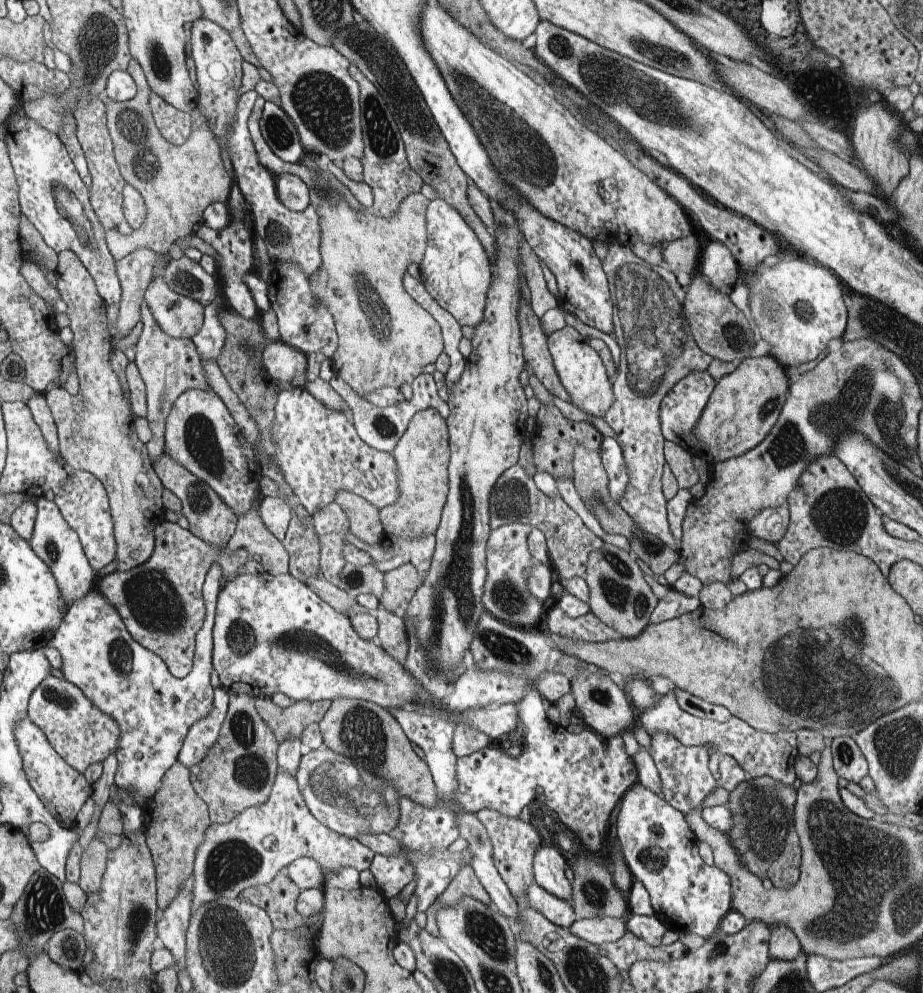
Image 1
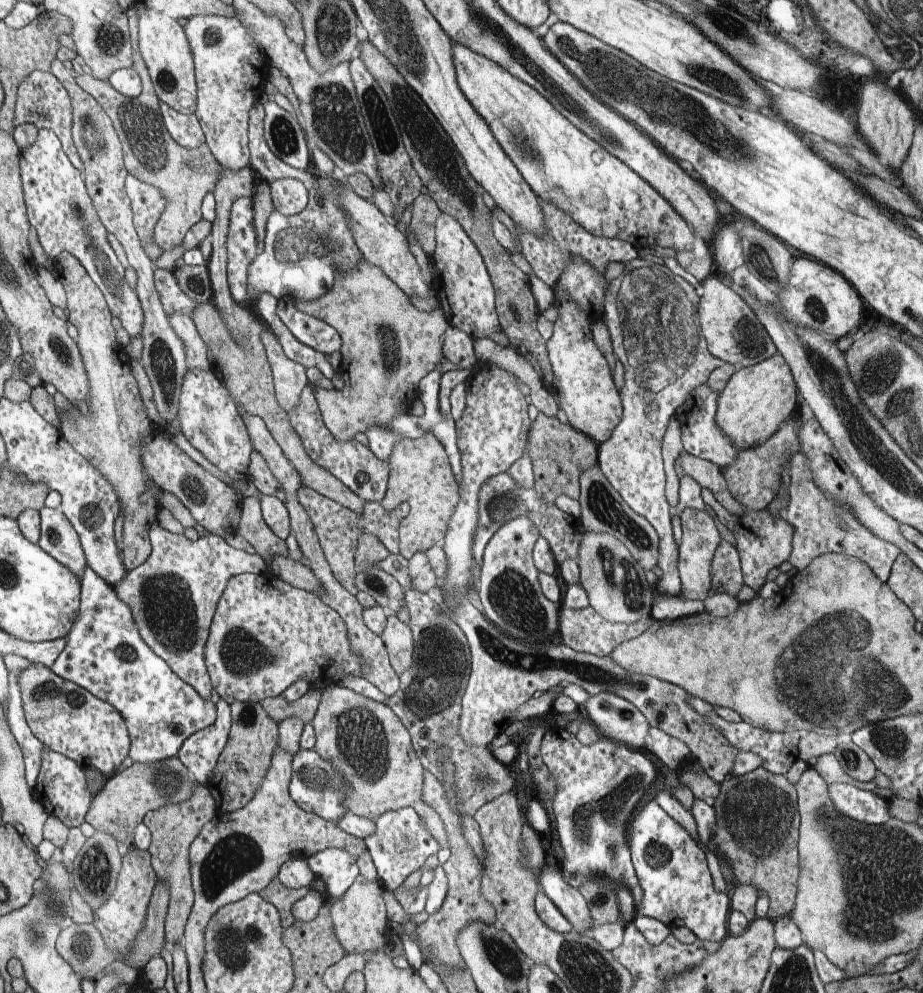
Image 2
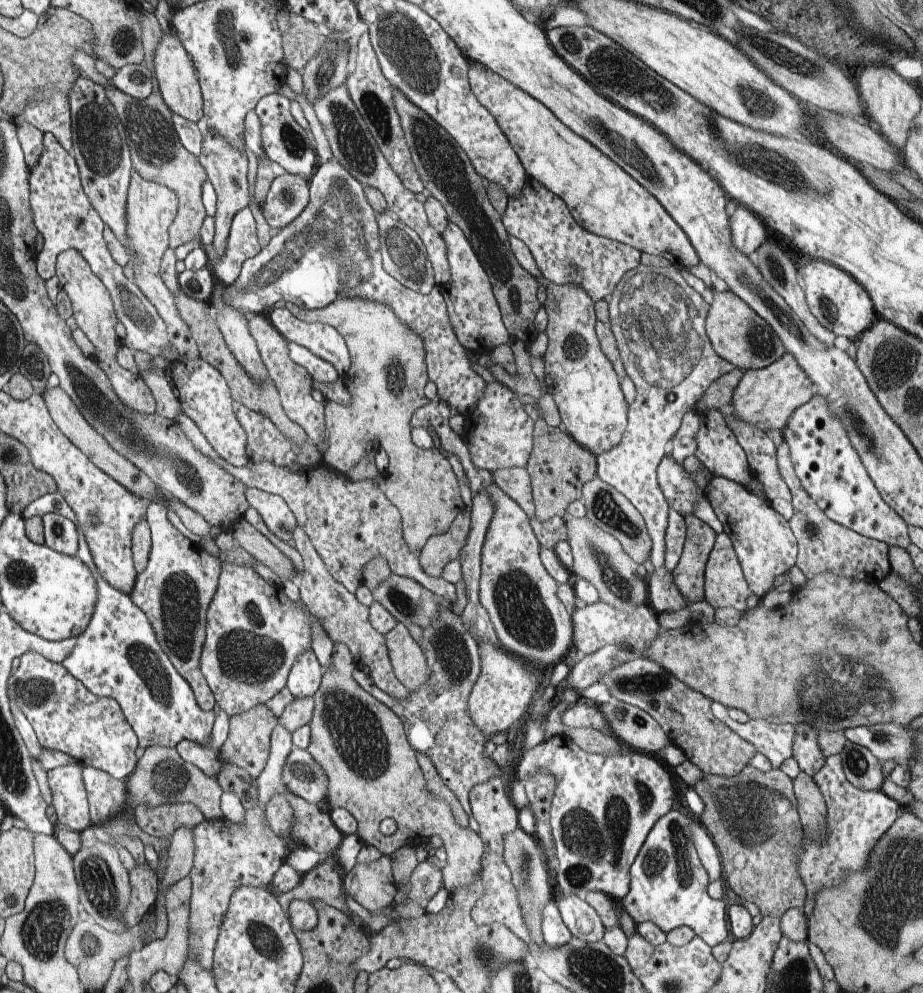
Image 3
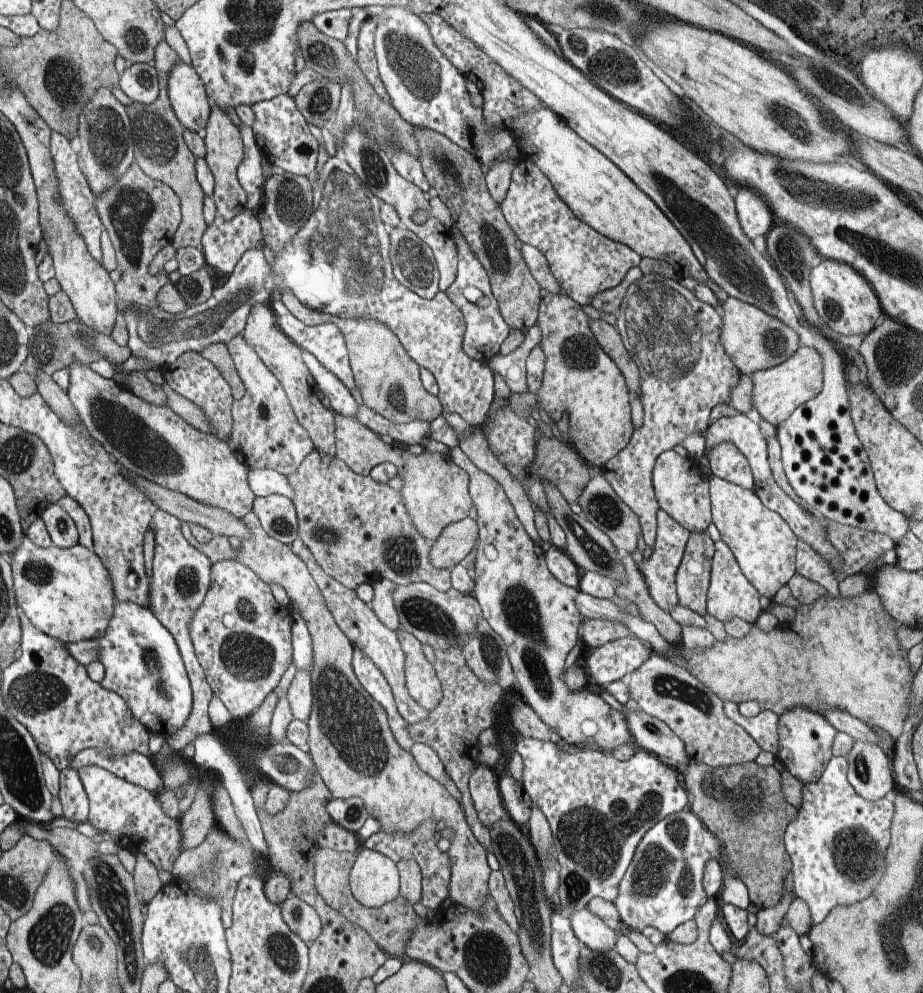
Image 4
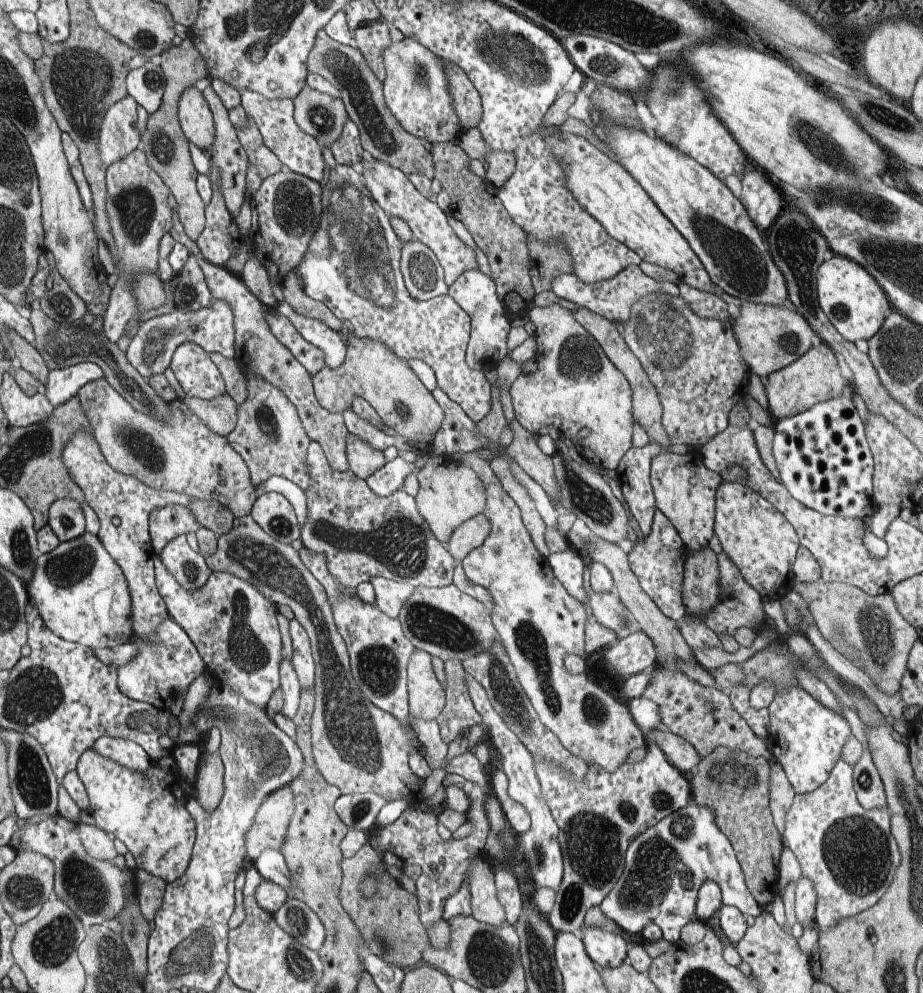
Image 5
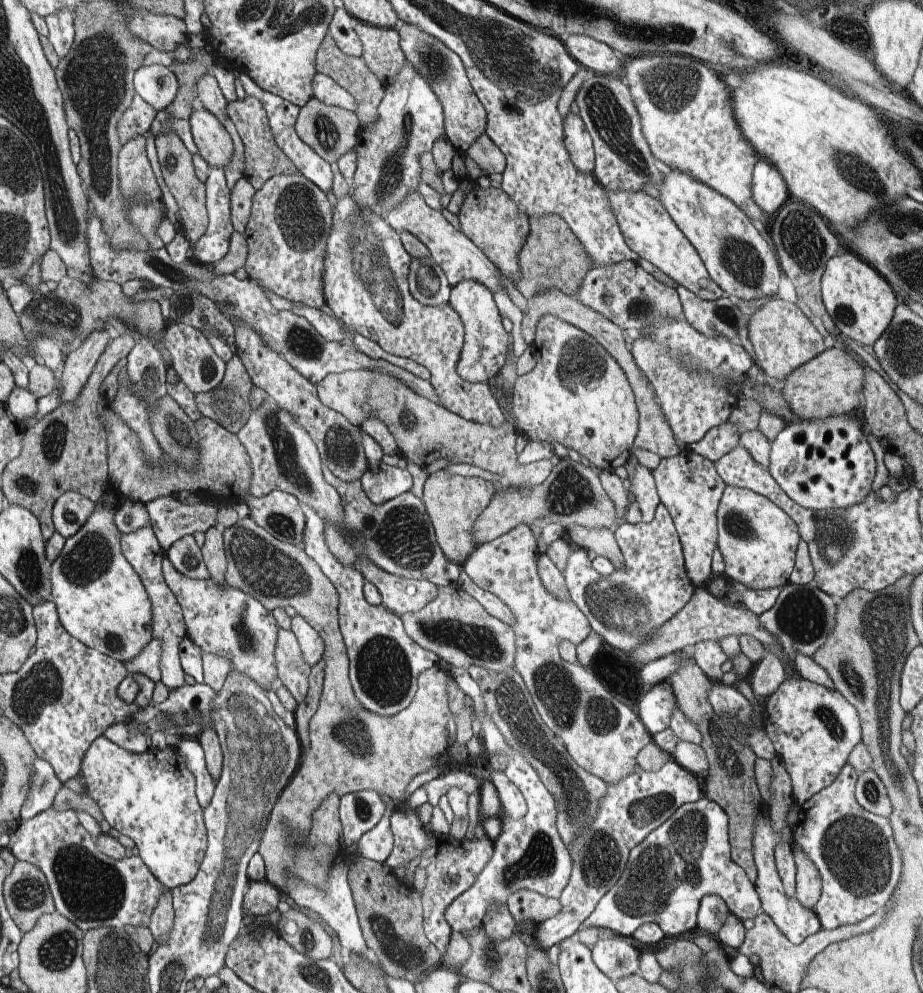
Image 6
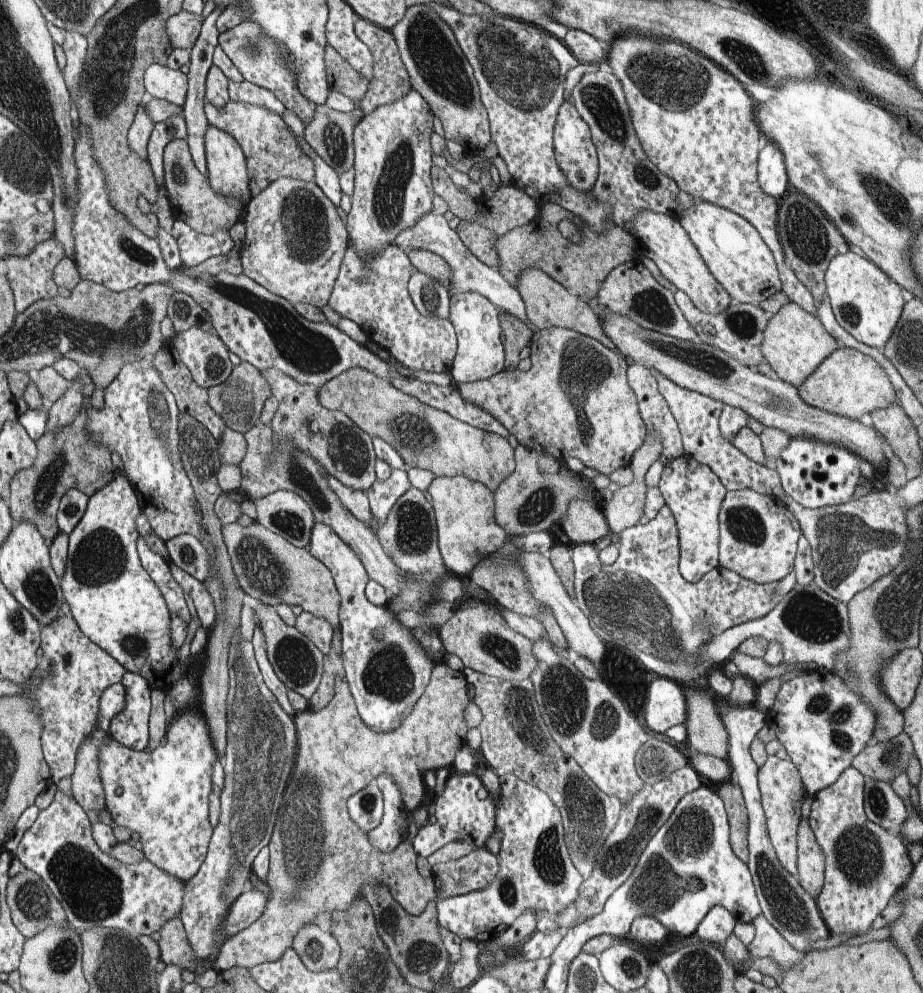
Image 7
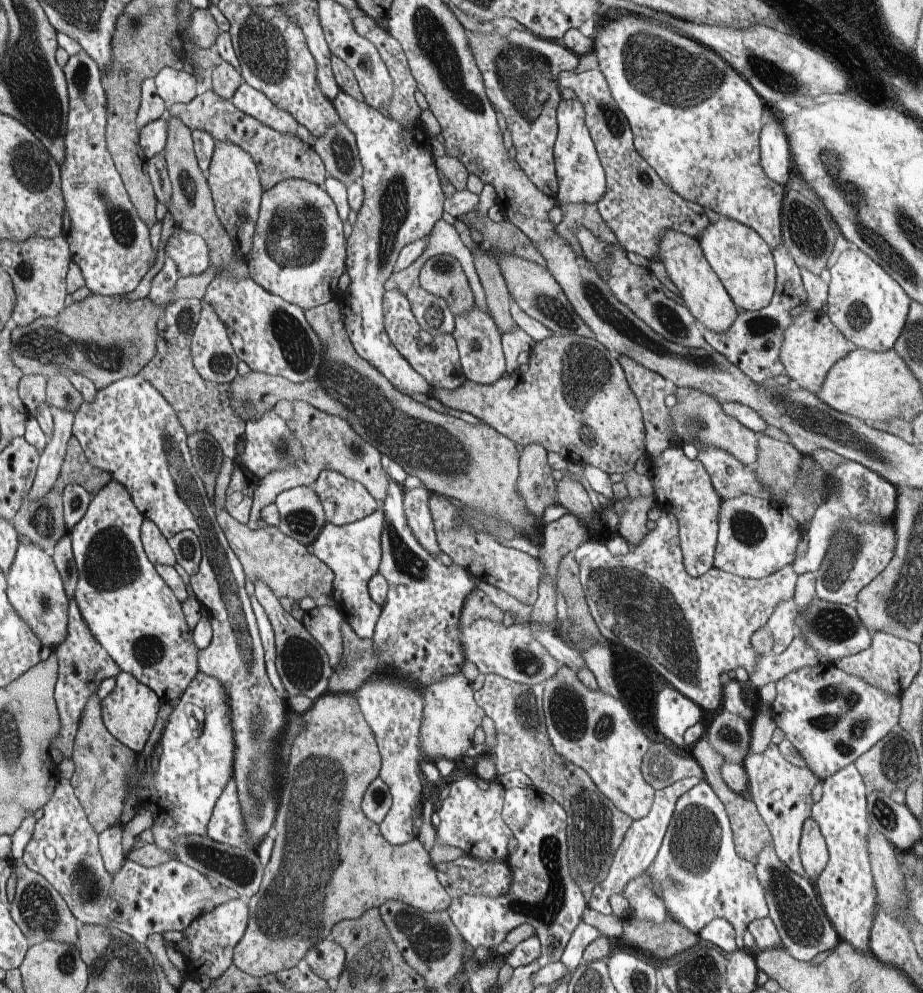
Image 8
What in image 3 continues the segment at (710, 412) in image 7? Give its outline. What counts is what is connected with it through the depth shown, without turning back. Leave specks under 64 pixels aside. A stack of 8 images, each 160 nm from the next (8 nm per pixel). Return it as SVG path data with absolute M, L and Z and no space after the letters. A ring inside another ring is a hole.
M640 263L638 268L632 268L630 272L626 272L622 276L622 280L618 282L618 286L614 287L614 290L611 294L612 299L609 300L609 316L612 318L612 332L618 340L618 348L620 348L619 353L621 359L623 360L623 365L625 366L625 371L627 372L630 380L635 384L636 387L636 398L632 404L629 404L628 407L628 416L626 425L626 430L622 435L622 440L618 443L618 446L612 447L609 451L603 452L597 456L597 475L608 485L612 485L617 491L620 491L637 509L638 512L642 515L644 519L649 537L651 538L652 544L649 552L650 564L655 568L655 575L648 576L646 580L647 583L647 593L648 593L648 605L654 608L654 611L658 614L662 612L672 612L674 610L680 610L688 605L688 602L681 595L681 592L678 590L678 587L673 581L672 573L669 573L665 569L665 530L667 527L667 516L668 511L670 510L668 501L666 497L662 494L658 479L657 479L657 466L660 464L662 457L666 455L666 444L672 440L673 436L676 434L676 431L680 428L682 419L688 411L696 411L697 402L705 396L707 388L718 378L728 374L731 370L735 369L733 364L730 364L727 360L719 357L719 354L714 350L711 340L707 337L707 332L705 331L705 320L707 319L709 310L711 306L702 298L701 294L698 294L683 277L681 267L674 266L672 264L668 265L668 270L653 270L653 266L646 266Z

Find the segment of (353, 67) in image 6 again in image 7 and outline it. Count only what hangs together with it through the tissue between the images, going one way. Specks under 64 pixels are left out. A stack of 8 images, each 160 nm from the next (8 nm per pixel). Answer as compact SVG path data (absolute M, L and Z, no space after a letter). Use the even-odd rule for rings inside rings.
M331 45L325 46L327 79L331 88L353 101L360 101L369 84L357 70Z

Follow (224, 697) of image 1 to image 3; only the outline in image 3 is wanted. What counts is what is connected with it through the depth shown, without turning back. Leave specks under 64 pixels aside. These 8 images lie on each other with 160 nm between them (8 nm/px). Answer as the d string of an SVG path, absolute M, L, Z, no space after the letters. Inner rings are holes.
M224 710L220 711L217 724L213 726L213 736L204 745L185 739L175 746L187 763L195 764L209 777L216 777L222 768L218 754L229 733L229 718Z

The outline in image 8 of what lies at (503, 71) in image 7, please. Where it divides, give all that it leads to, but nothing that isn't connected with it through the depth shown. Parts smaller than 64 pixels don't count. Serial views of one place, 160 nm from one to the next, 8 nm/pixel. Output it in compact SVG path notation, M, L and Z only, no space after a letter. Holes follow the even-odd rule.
M513 30L507 38L497 33L467 31L467 37L488 98L508 124L516 148L514 161L536 188L555 196L559 184L553 166L553 147L558 133L557 108L561 101L557 80L562 71L573 71L578 66L579 57L561 42L537 37L527 30Z

